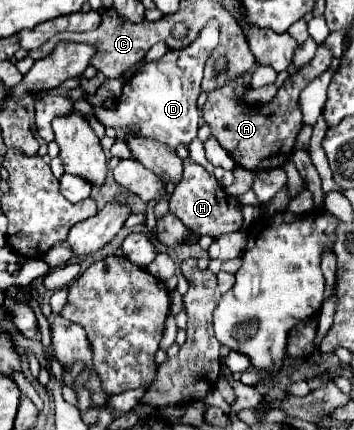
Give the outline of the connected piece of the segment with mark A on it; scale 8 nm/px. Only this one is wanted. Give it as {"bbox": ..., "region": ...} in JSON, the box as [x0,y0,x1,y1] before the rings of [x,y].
{"bbox":[202,46,332,172],"region":[[[320,46],[316,50],[314,60],[308,62],[306,66],[302,66],[296,76],[290,76],[284,82],[284,86],[278,90],[276,98],[270,104],[262,104],[260,110],[254,106],[246,106],[242,100],[236,98],[246,90],[242,86],[240,78],[234,80],[232,84],[226,84],[224,88],[208,94],[208,100],[202,106],[204,120],[210,124],[212,134],[218,138],[220,146],[226,152],[230,152],[230,156],[236,160],[238,166],[252,170],[252,172],[260,172],[266,168],[278,168],[278,166],[286,164],[288,156],[292,154],[296,136],[302,128],[302,112],[298,108],[298,96],[300,96],[302,88],[306,88],[306,84],[310,84],[310,80],[314,80],[316,76],[320,76],[322,72],[326,72],[330,68],[330,62],[332,62],[330,48]]]}

